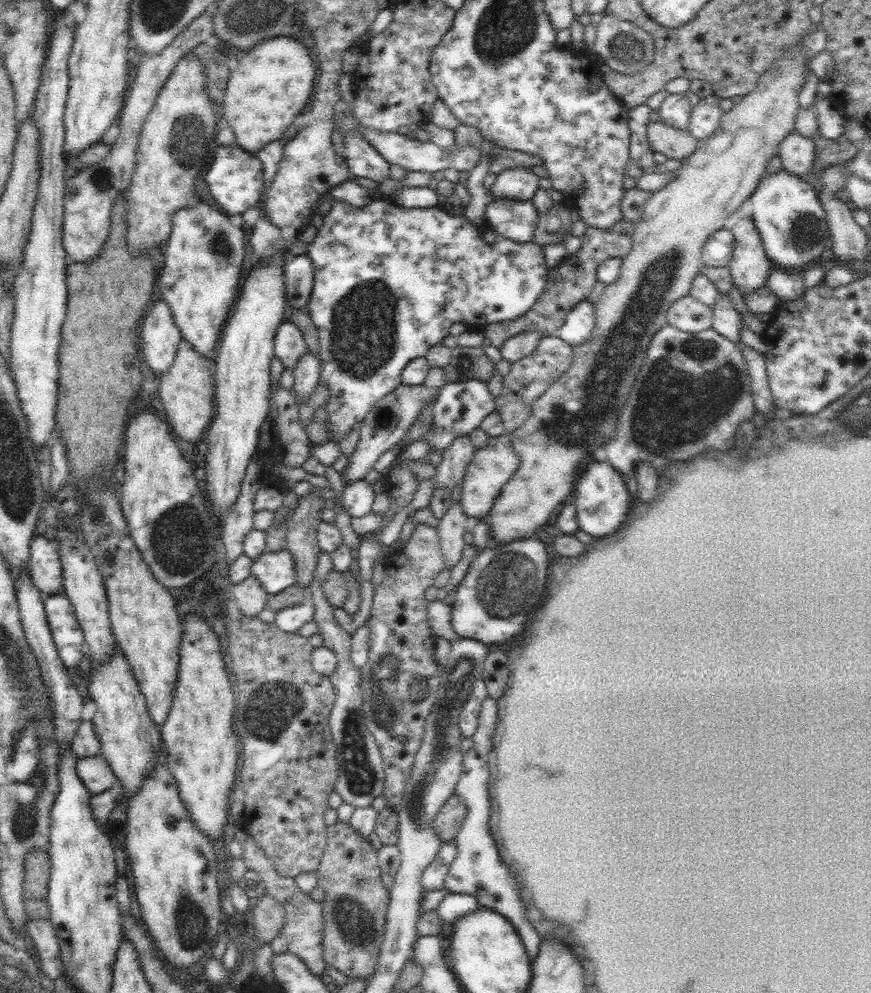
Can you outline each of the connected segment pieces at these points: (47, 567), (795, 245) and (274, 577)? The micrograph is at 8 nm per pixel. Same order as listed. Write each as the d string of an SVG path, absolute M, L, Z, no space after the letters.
M43 535L33 537L27 564L34 586L41 592L42 600L63 590L63 570L59 544Z
M784 168L776 173L767 174L766 182L756 187L749 200L752 204L752 220L760 233L766 257L773 264L779 268L796 268L796 266L806 266L806 264L808 266L808 262L818 263L820 254L831 244L831 236L827 216L818 199L818 193L805 177L788 173Z
M286 549L258 555L258 559L252 563L252 575L260 581L268 594L282 592L297 582L294 558Z

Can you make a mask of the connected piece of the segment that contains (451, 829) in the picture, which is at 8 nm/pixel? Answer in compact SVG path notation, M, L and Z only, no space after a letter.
M454 793L442 805L442 809L436 815L433 823L434 831L441 839L442 844L452 842L458 835L466 815L467 809L464 801Z

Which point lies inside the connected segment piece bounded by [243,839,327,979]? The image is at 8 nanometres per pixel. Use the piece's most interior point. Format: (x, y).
(302, 934)

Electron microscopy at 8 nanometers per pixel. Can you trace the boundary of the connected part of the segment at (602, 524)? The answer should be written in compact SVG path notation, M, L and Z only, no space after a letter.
M597 458L589 464L582 478L575 482L573 490L580 530L596 537L618 531L618 527L624 523L624 519L631 510L633 501L624 480L623 475L606 460Z

